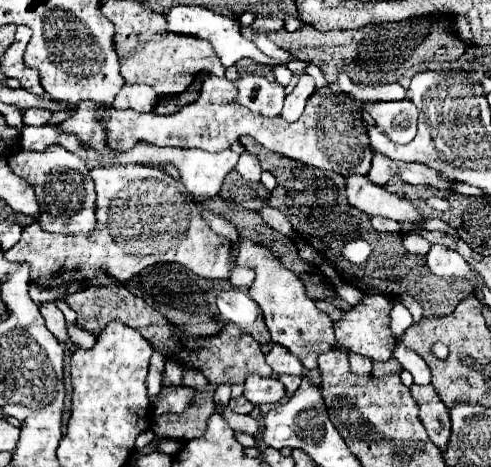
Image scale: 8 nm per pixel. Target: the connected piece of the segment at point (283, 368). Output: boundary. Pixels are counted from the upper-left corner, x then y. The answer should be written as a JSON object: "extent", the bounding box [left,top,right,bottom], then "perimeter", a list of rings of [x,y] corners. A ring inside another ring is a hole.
{"extent":[266,344,306,375],"perimeter":[[[274,344],[274,348],[266,354],[266,364],[272,368],[273,373],[281,375],[286,374],[304,374],[306,370],[302,364],[298,364],[298,358],[286,352],[282,346]]]}

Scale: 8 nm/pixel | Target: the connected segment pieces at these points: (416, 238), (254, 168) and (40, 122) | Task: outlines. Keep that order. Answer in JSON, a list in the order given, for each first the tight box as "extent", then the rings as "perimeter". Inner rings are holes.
[{"extent":[404,232,432,256],"perimeter":[[[416,232],[404,234],[404,248],[406,248],[408,252],[412,252],[412,254],[422,254],[422,256],[426,256],[428,250],[430,250],[430,246],[432,246],[432,244],[430,244],[426,238],[422,238],[420,234],[416,234]]]},{"extent":[236,152,262,184],"perimeter":[[[242,152],[240,160],[238,160],[238,164],[236,164],[236,172],[238,172],[246,182],[258,184],[258,182],[260,182],[260,172],[262,172],[262,168],[260,168],[256,156],[252,156],[252,154],[248,154],[248,152]]]},{"extent":[22,108,52,126],"perimeter":[[[34,108],[34,110],[26,110],[22,114],[22,120],[26,126],[44,126],[50,116],[52,112],[44,112],[44,108]]]}]

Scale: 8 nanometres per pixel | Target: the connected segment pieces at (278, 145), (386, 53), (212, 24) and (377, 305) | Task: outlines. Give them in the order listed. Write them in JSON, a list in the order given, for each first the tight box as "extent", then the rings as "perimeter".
[{"extent":[104,76,372,176],"perimeter":[[[208,76],[204,80],[200,96],[196,102],[184,106],[180,112],[170,116],[158,116],[154,112],[134,112],[134,110],[104,110],[104,130],[106,144],[110,148],[130,150],[138,142],[152,146],[172,146],[172,148],[202,148],[202,150],[228,150],[240,136],[252,136],[270,152],[294,158],[308,166],[320,170],[336,170],[342,176],[368,174],[372,150],[368,144],[366,124],[354,104],[352,96],[336,94],[332,90],[320,90],[312,94],[302,118],[288,124],[282,118],[264,118],[248,108],[234,104],[234,84],[226,78]]]},{"extent":[274,18,468,84],"perimeter":[[[418,18],[390,24],[370,24],[348,32],[318,32],[304,26],[304,32],[292,32],[292,42],[274,42],[294,58],[318,58],[314,64],[322,70],[328,82],[336,82],[340,74],[348,74],[354,84],[388,84],[412,66],[428,60],[458,60],[468,44],[462,44],[450,30],[446,18]]]},{"extent":[164,6,274,68],"perimeter":[[[172,6],[166,14],[164,14],[166,22],[168,22],[168,32],[174,32],[174,34],[186,34],[186,36],[196,36],[196,38],[202,38],[206,42],[212,44],[214,52],[218,54],[220,62],[224,68],[232,66],[234,62],[238,62],[240,58],[254,58],[258,60],[260,64],[274,64],[272,58],[264,56],[250,40],[246,40],[242,34],[240,34],[240,26],[236,20],[232,18],[226,18],[226,16],[220,16],[208,8],[202,8],[202,6]]]},{"extent":[334,294,394,360],"perimeter":[[[368,294],[362,302],[352,306],[340,320],[334,322],[334,336],[340,348],[346,348],[348,352],[362,354],[370,360],[388,360],[392,358],[390,352],[394,350],[394,336],[390,332],[390,310],[392,300],[382,294]]]}]

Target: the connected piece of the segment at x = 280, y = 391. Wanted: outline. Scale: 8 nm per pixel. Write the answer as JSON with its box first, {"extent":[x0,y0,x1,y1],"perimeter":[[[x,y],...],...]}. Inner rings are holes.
{"extent":[244,374,286,404],"perimeter":[[[248,374],[244,382],[244,396],[254,404],[276,404],[286,396],[286,390],[282,388],[282,382],[276,378],[264,378],[258,374]]]}

